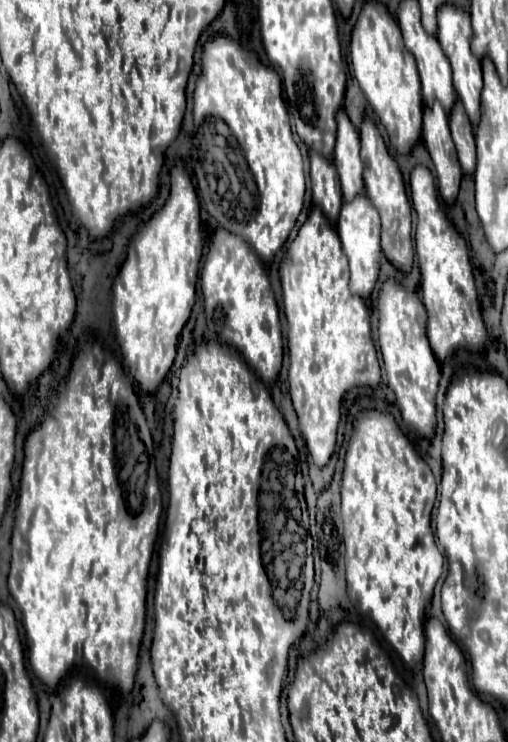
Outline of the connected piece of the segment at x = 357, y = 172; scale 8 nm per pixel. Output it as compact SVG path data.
M344 109L336 113L336 123L338 123L338 137L336 137L334 165L340 175L344 201L352 201L360 191L364 191L362 181L364 163L360 159L360 135L350 123L350 117L346 115Z

